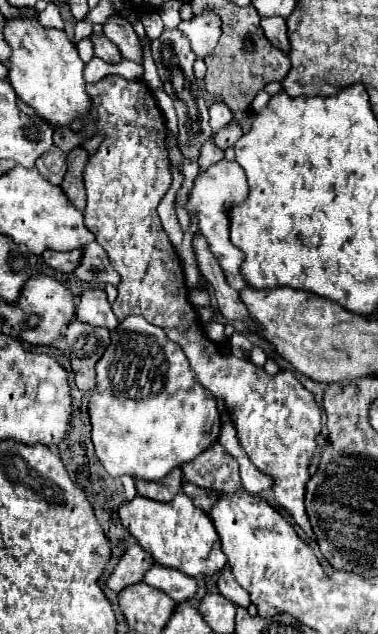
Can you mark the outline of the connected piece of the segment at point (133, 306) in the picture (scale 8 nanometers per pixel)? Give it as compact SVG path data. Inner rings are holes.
M105 76L105 78L101 78L101 80L95 82L95 84L87 84L87 92L89 92L91 98L93 98L93 106L91 106L91 114L89 114L89 118L87 118L85 122L97 118L97 120L99 120L99 130L105 132L105 140L103 140L103 144L99 146L99 150L89 158L89 162L87 162L87 166L85 166L85 172L83 172L83 180L85 180L85 188L87 188L87 208L85 208L83 216L85 216L85 226L87 226L89 230L97 230L97 234L95 234L95 236L97 236L97 242L105 248L105 252L107 252L107 256L109 256L109 260L111 260L111 266L113 266L115 272L121 276L119 296L117 296L117 300L113 302L113 312L117 314L119 320L127 318L129 314L139 314L139 316L143 316L147 322L165 328L165 330L167 330L167 336L169 336L171 340L175 340L175 342L181 344L181 348L185 350L185 354L187 354L187 358L189 358L189 362L191 362L191 370L195 372L197 382L199 382L203 388L211 390L211 394L213 394L215 398L221 398L221 400L225 402L225 408L227 408L227 412L229 412L229 416L231 416L231 420L233 420L233 426L237 428L239 442L241 442L243 450L247 452L249 460L255 464L255 468L257 468L259 472L263 472L265 476L273 478L271 490L273 490L277 502L293 516L293 520L307 532L307 536L313 538L313 530L311 530L311 524L309 524L309 518L307 518L307 512L305 512L305 502L303 502L303 498L305 498L305 486L307 486L307 482L309 482L309 478L311 478L311 474L309 474L309 464L311 464L313 454L315 454L315 450L317 450L317 446L319 446L319 444L317 444L317 436L321 434L321 428L323 428L323 422L321 422L321 408L317 406L315 396L297 380L297 376L295 376L293 372L281 370L281 372L275 374L275 376L273 376L273 374L267 374L263 368L255 366L249 358L235 358L235 356L227 354L227 348L225 348L223 344L213 342L213 340L207 338L207 334L203 332L203 328L201 328L201 324L199 324L199 318L197 318L197 310L195 310L195 306L187 300L187 286L185 286L185 276L183 276L183 266L181 266L179 254L177 254L177 250L173 248L173 244L169 242L169 236L167 236L167 232L163 230L161 220L159 220L159 216L157 216L157 206L159 206L161 198L165 196L165 192L169 190L169 186L171 186L171 172L169 172L169 158L167 158L167 152L165 152L165 138L167 138L165 120L163 120L163 112L161 112L159 106L157 106L157 100L153 98L153 92L151 92L143 82L125 80L125 78L121 78L121 76Z

